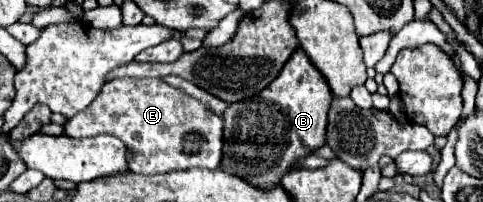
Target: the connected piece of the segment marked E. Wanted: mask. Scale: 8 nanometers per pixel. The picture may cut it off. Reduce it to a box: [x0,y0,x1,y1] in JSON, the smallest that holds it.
[66,78,222,176]

